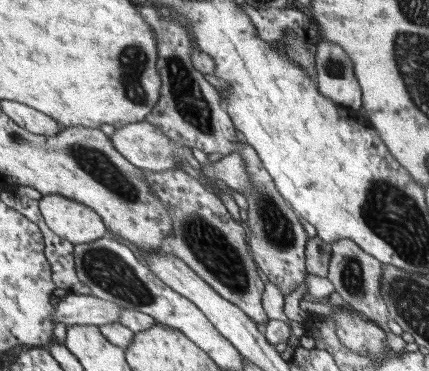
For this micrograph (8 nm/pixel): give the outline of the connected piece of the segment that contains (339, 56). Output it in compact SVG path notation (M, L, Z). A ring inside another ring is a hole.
M322 39L315 46L318 88L337 105L358 110L363 105L362 87L354 71L354 60L334 42Z

